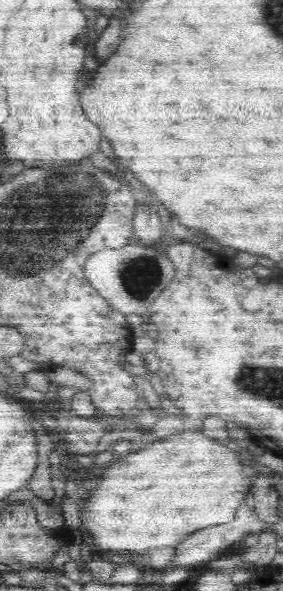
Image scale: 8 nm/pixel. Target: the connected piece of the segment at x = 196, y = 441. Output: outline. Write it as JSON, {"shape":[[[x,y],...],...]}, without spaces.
{"shape":[[[185,430],[181,434],[169,436],[167,440],[159,440],[135,454],[129,453],[127,458],[123,457],[123,460],[115,462],[113,466],[109,464],[102,478],[99,478],[99,484],[97,481],[89,484],[91,492],[95,490],[91,486],[99,488],[89,498],[91,502],[87,506],[87,512],[81,512],[80,518],[87,518],[82,520],[83,525],[99,542],[100,550],[113,550],[115,554],[120,551],[126,560],[139,561],[149,549],[157,546],[173,547],[189,532],[233,520],[237,509],[244,503],[246,494],[253,488],[253,480],[261,476],[257,468],[257,465],[253,468],[241,462],[237,452],[229,450],[217,440],[205,438],[201,432]]]}

